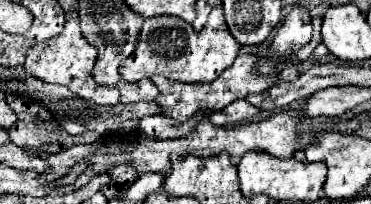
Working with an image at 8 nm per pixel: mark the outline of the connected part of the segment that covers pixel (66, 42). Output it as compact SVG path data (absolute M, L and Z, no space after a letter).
M70 16L70 18L66 20L64 30L62 30L58 36L50 38L50 40L46 40L46 42L42 42L42 44L36 44L32 50L28 50L24 68L26 68L30 74L34 74L36 78L44 80L44 82L68 86L68 88L70 88L76 96L80 96L80 98L94 100L96 104L104 104L104 106L114 106L114 104L120 102L120 100L118 100L118 96L120 96L118 88L100 86L100 84L96 84L94 78L92 78L92 66L94 66L94 62L96 62L96 56L98 56L98 52L96 52L96 48L90 46L90 44L86 42L86 38L82 36L80 24L78 24L76 16Z

